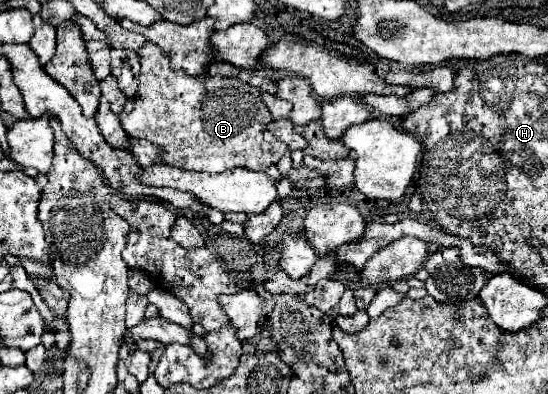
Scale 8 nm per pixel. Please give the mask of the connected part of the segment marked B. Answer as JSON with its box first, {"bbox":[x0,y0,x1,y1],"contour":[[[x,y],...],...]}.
{"bbox":[121,41,291,171],"contour":[[[147,41],[139,51],[141,59],[141,75],[139,75],[139,89],[133,99],[135,107],[131,113],[121,113],[121,125],[123,129],[135,137],[135,139],[147,139],[151,143],[157,143],[161,149],[167,151],[163,155],[167,165],[191,169],[191,171],[225,171],[231,167],[247,167],[255,171],[265,171],[269,165],[275,165],[283,155],[289,155],[291,149],[275,139],[267,131],[267,123],[273,121],[271,113],[267,111],[267,105],[261,99],[261,91],[257,87],[251,87],[235,77],[191,77],[185,71],[171,69],[171,61],[167,59],[167,53],[161,47],[155,47],[155,43]]]}

